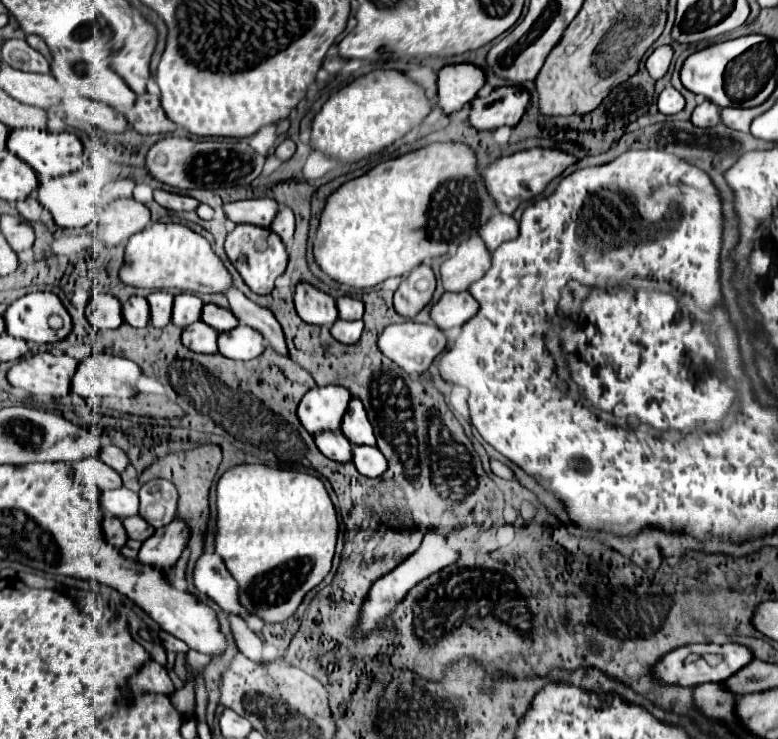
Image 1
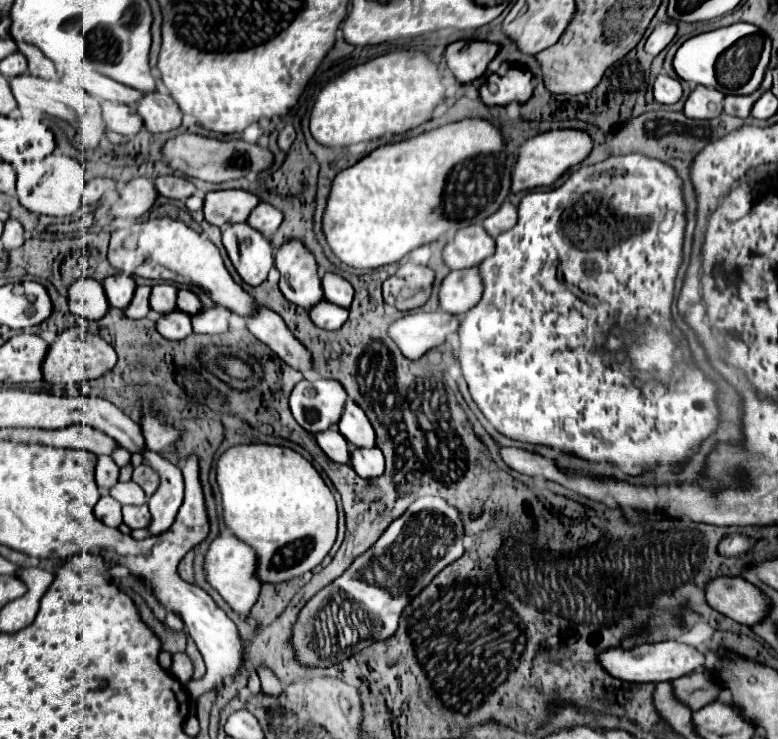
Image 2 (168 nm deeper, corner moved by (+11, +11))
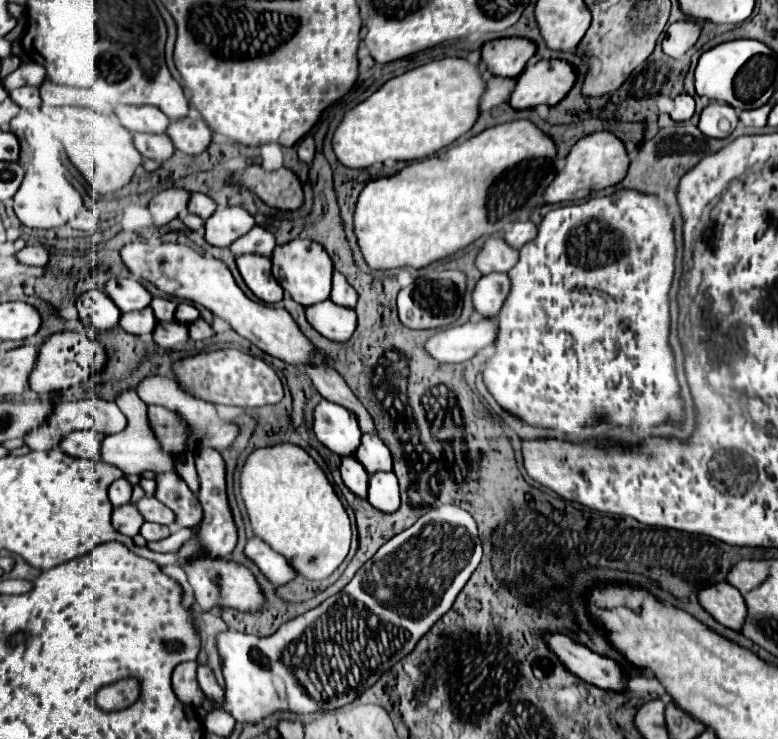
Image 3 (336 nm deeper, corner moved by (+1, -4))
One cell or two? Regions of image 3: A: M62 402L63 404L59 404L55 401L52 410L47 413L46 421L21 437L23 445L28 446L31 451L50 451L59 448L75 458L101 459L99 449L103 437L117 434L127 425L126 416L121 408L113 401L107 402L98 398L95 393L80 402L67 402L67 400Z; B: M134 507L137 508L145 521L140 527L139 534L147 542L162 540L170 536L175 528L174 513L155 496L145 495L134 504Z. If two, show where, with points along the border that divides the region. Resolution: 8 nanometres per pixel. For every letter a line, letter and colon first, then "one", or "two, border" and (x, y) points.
A: two, border (103, 436), (94, 430), (74, 430), (58, 445), (59, 447)
B: two, border (145, 522), (162, 523), (172, 529)

